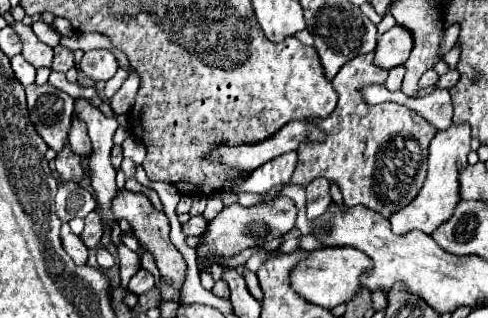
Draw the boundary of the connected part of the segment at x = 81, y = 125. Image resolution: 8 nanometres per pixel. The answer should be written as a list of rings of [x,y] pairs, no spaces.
[[[74,111],[72,115],[72,127],[70,127],[70,147],[72,151],[76,151],[82,157],[88,157],[88,149],[90,149],[90,137],[86,131],[86,123],[78,117],[78,113]]]

